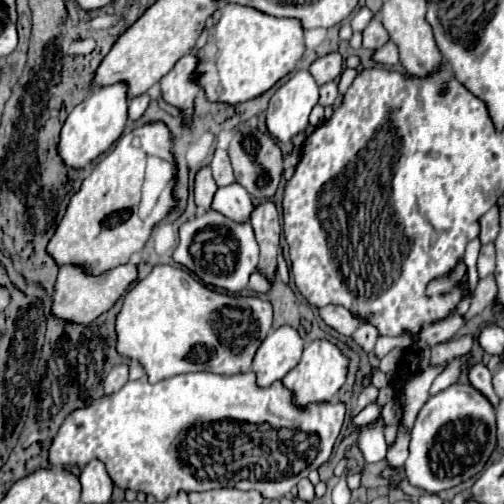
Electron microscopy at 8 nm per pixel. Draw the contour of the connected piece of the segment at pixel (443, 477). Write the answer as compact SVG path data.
M451 384L431 396L421 408L411 430L409 456L405 460L407 480L429 494L453 488L477 476L491 458L497 444L495 408L471 384Z

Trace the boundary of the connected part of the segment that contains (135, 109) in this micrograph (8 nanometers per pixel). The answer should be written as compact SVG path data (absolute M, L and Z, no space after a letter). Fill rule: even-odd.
M147 94L131 98L129 100L129 120L139 120L139 116L143 116L147 106L149 106L149 96Z

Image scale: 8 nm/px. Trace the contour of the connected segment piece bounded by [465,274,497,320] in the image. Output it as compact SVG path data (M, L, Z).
M485 276L479 280L477 288L475 288L475 294L471 298L471 308L469 312L465 314L465 320L471 320L473 316L477 316L481 310L485 310L489 304L495 302L495 296L497 296L497 284L495 284L495 276Z

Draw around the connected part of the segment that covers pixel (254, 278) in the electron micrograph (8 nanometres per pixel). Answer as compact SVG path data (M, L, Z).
M255 270L255 272L251 274L251 278L249 278L249 288L251 288L253 292L265 294L265 292L269 292L269 288L271 288L271 280L269 280L267 276L263 276L263 272Z

